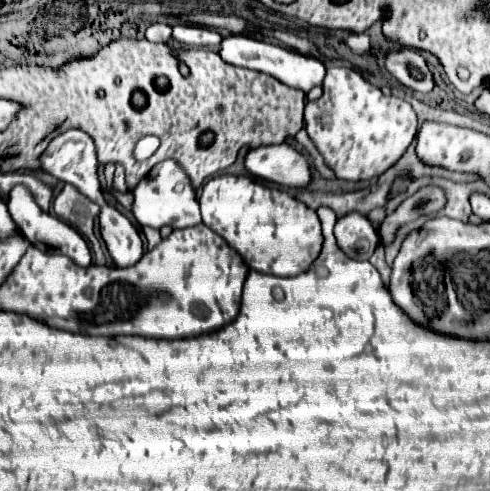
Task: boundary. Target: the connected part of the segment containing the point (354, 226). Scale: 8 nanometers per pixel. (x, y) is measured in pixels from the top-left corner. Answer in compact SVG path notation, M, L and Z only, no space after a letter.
M350 212L336 222L334 228L340 250L352 260L368 260L380 242L378 232L372 228L366 216Z

